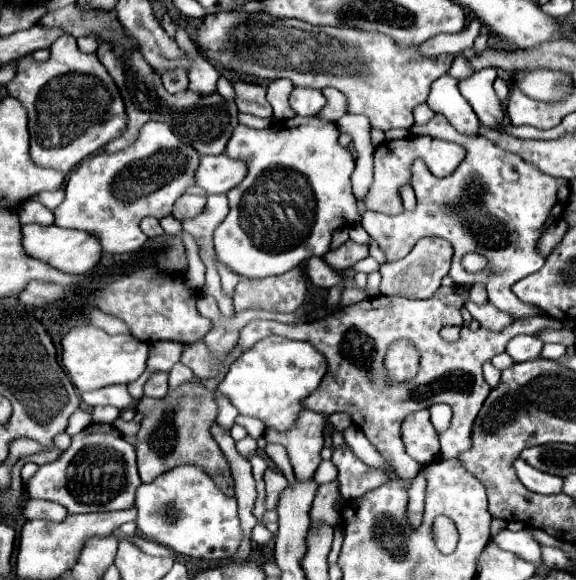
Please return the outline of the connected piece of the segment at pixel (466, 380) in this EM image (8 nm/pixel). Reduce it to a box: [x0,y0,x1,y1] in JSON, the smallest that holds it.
[238,286,560,480]

